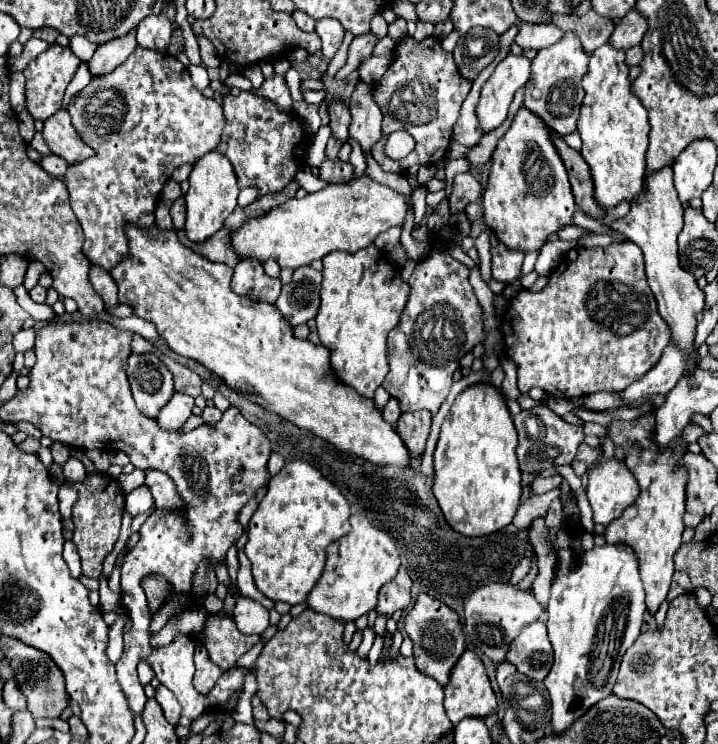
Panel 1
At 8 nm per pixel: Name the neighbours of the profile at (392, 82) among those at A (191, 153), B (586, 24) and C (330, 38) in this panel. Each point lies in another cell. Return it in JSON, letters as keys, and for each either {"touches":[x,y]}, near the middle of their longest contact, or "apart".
{"A":"apart","B":"apart","C":"apart"}

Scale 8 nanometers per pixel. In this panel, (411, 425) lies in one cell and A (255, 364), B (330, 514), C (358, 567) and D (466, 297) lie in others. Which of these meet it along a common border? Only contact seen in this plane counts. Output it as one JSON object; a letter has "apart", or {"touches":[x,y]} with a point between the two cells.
{"A":{"touches":[404,443]},"B":"apart","C":"apart","D":{"touches":[419,410]}}

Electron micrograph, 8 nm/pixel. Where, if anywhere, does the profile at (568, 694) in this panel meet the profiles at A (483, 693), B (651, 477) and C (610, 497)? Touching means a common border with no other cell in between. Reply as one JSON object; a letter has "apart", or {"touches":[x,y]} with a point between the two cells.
{"A":"apart","B":{"touches":[639,568]},"C":"apart"}

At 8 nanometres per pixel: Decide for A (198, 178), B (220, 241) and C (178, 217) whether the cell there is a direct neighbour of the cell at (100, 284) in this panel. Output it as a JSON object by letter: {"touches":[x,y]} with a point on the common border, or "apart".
{"A":"apart","B":"apart","C":"apart"}

